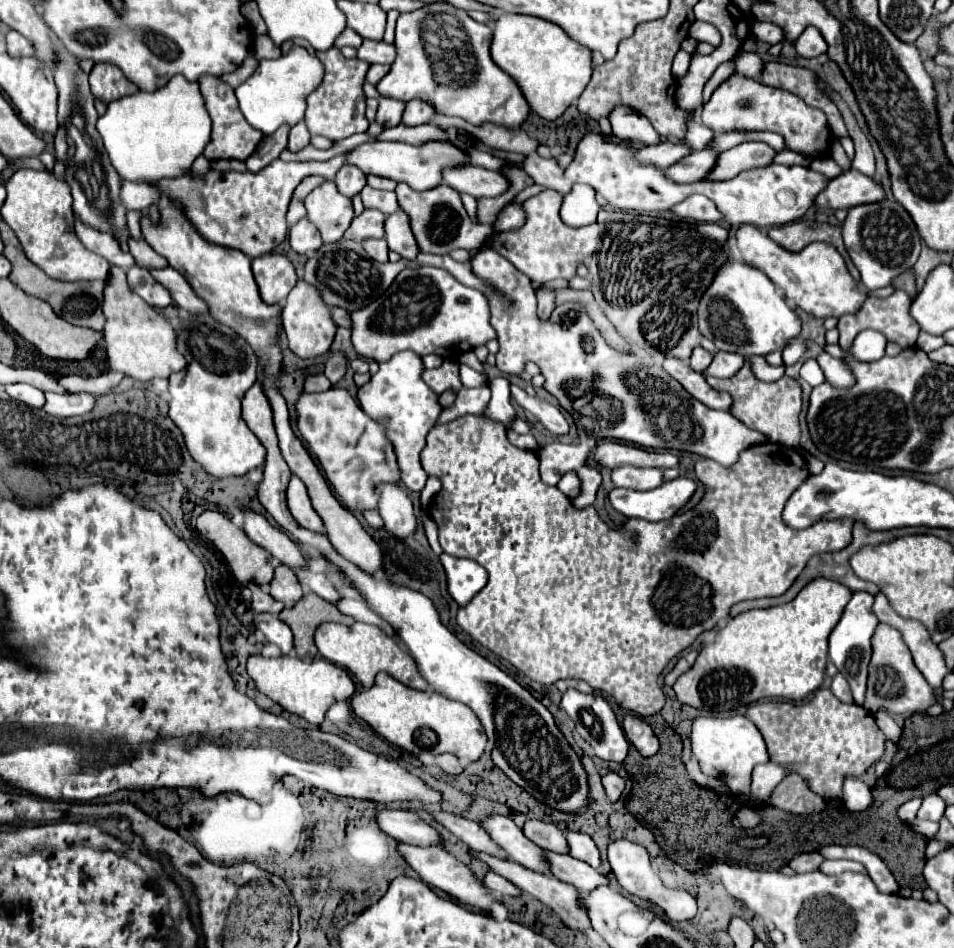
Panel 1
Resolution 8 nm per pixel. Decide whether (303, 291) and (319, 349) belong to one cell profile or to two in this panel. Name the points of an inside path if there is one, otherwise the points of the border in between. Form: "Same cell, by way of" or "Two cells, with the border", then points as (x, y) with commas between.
Same cell, by way of (320, 338)

